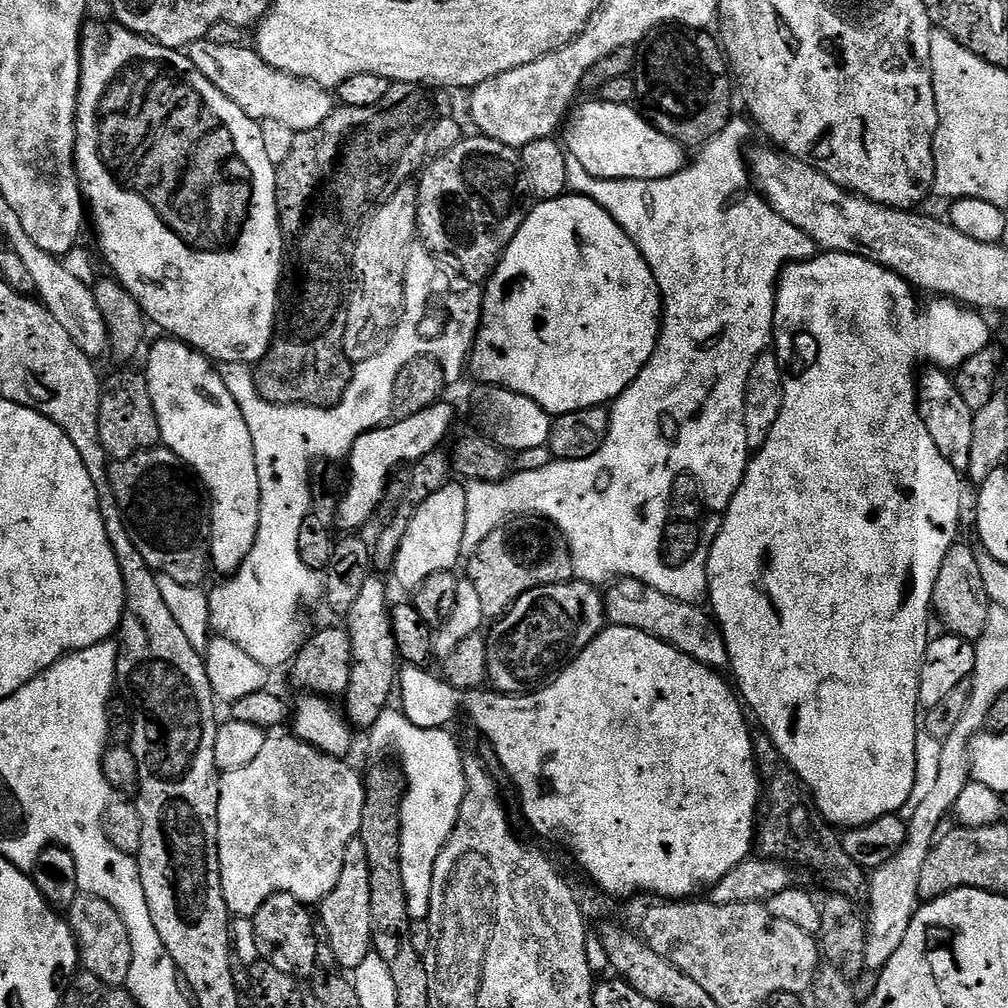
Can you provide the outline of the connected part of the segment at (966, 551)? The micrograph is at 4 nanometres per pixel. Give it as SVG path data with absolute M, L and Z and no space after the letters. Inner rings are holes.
M957 542L950 546L946 558L942 558L942 570L934 582L932 612L945 624L947 631L975 642L986 627L987 612L990 605L986 586L982 586L982 570L977 549Z

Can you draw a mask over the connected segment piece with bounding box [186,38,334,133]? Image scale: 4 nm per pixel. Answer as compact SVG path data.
M205 38L188 45L186 54L196 69L210 78L210 82L230 98L230 102L242 106L244 113L258 122L273 120L283 122L296 133L309 132L314 130L314 126L322 126L334 110L334 96L329 89L319 88L308 80L300 80L270 66L257 54L255 47L215 45Z

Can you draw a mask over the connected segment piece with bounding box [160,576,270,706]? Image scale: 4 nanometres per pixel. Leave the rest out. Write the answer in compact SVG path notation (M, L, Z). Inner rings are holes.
M160 576L160 589L162 598L166 598L166 602L170 606L170 614L174 614L174 622L178 622L178 626L182 626L186 638L190 638L190 642L199 652L206 653L208 677L217 701L224 703L225 700L225 705L230 706L238 698L247 698L250 694L258 694L269 687L270 672L269 669L262 666L262 662L254 662L254 658L250 658L250 654L246 654L246 650L234 646L234 642L213 635L208 592L203 587L176 582L169 576ZM208 636L212 636L209 644Z

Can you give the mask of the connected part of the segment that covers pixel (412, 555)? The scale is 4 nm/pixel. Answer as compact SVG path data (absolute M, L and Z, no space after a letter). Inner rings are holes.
M449 482L446 486L442 486L442 490L438 490L435 494L430 494L430 498L426 498L421 505L416 506L411 515L408 516L408 529L402 538L402 546L399 547L399 552L396 555L396 566L394 569L394 577L396 576L397 582L408 591L408 594L415 593L416 589L420 588L422 584L430 578L430 574L453 571L453 569L457 567L455 564L458 563L459 560L461 563L462 557L464 556L464 551L462 550L462 534L466 534L466 494L468 490L463 483L460 483L461 485L456 483L460 482Z

